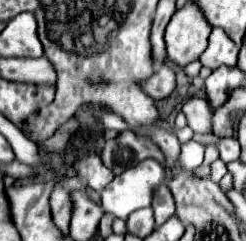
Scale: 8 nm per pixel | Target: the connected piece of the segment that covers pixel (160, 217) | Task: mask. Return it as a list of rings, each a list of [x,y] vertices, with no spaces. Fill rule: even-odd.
[[[166,185],[158,187],[158,191],[154,191],[152,211],[154,211],[156,225],[162,225],[166,221],[166,217],[172,217],[172,213],[174,213],[174,199],[172,199],[170,189]]]

